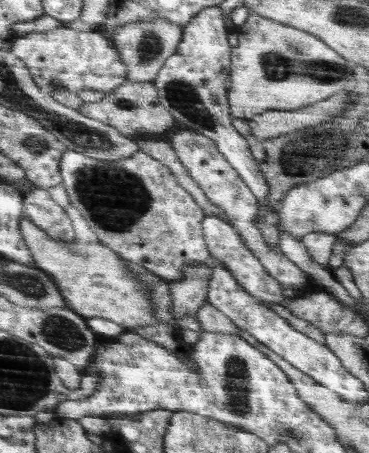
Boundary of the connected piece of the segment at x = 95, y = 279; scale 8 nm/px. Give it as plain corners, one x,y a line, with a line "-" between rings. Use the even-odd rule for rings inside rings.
27,216
23,218
21,226
35,255
37,267
47,271
55,279
68,307
87,318
102,317
120,323
130,331
159,323
155,314
155,301
151,298
151,287
137,278
127,260
115,249
102,241
82,244
78,241
57,240

